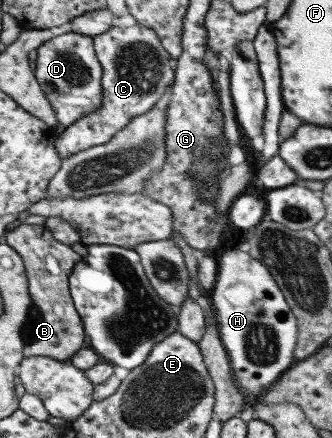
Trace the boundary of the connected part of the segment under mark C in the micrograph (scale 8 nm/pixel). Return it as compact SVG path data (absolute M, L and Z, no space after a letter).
M134 25L130 28L111 26L106 32L93 37L93 49L101 66L101 107L85 114L57 135L53 145L57 157L60 159L110 140L111 136L123 129L133 116L144 114L150 110L162 96L166 82L174 77L173 71L168 67L170 56L158 41L156 33L140 25Z

